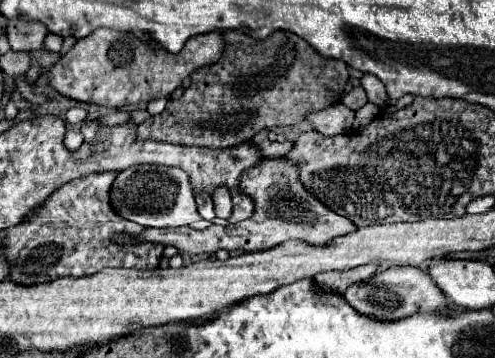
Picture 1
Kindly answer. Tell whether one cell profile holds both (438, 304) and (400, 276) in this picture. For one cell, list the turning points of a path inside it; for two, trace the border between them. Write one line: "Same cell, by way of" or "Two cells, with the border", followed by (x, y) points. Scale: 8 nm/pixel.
Same cell, by way of (422, 285)

